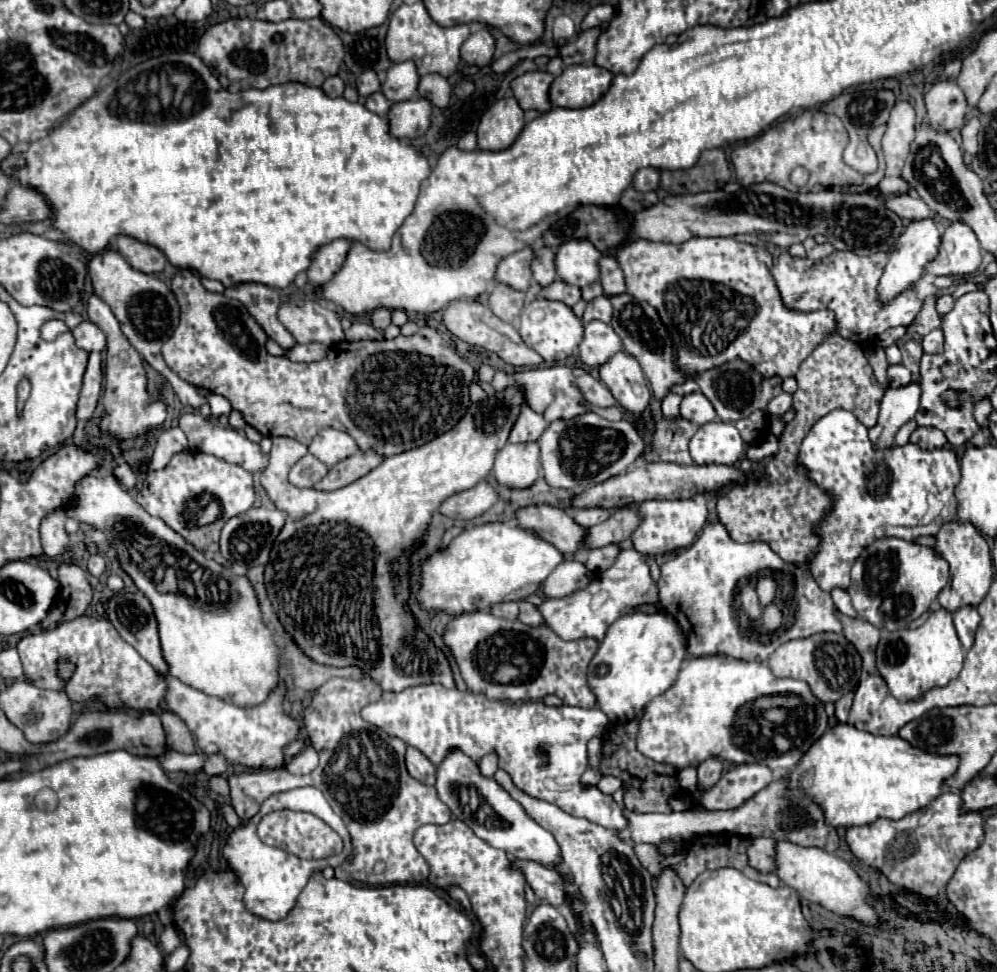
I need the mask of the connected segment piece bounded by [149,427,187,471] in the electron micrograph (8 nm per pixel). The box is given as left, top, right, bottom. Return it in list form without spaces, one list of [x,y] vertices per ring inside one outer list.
[[[171,427],[171,429],[163,431],[161,437],[157,439],[157,447],[149,459],[149,469],[153,469],[153,471],[163,469],[169,463],[169,457],[173,453],[179,453],[185,449],[187,449],[187,437],[183,435],[183,431],[179,431],[179,427]]]

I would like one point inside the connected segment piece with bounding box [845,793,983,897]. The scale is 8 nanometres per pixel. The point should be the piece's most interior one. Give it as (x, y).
(920, 852)

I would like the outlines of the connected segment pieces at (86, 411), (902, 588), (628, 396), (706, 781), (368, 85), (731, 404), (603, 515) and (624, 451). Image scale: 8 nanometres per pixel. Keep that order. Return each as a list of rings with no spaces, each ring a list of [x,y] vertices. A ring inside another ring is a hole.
[[[91,353],[89,363],[87,363],[87,371],[83,377],[83,389],[81,389],[79,403],[77,403],[77,419],[87,421],[93,415],[99,395],[101,395],[101,383],[103,383],[101,353]]]
[[[879,539],[871,543],[855,561],[847,591],[861,619],[867,619],[879,629],[885,627],[889,631],[897,631],[919,619],[937,599],[947,581],[949,565],[945,559],[935,555],[931,547],[913,545],[903,539]]]
[[[625,351],[615,353],[605,365],[599,367],[599,375],[625,413],[641,415],[645,411],[651,391],[639,363],[635,363],[631,355]]]
[[[709,757],[703,763],[699,763],[697,771],[699,771],[699,789],[713,787],[723,773],[723,761],[719,761],[717,757]]]
[[[363,71],[363,73],[359,75],[359,79],[357,79],[357,91],[359,91],[359,95],[363,95],[363,97],[379,91],[379,87],[381,87],[381,83],[379,83],[375,71]]]
[[[733,359],[733,361],[727,361],[723,365],[719,365],[719,367],[701,371],[695,377],[695,381],[697,381],[701,393],[707,395],[707,399],[711,399],[719,419],[727,421],[727,423],[735,423],[743,417],[751,415],[753,411],[765,409],[767,403],[783,391],[781,389],[781,383],[783,383],[781,377],[777,377],[777,375],[775,377],[763,377],[753,365],[749,365],[743,359]]]
[[[585,507],[585,509],[579,509],[577,515],[575,515],[575,521],[577,523],[583,523],[583,527],[593,527],[593,525],[599,525],[603,521],[607,521],[611,517],[611,511],[609,509],[603,509],[603,507]]]
[[[587,411],[567,421],[553,421],[537,443],[541,447],[541,463],[547,483],[557,489],[583,491],[589,485],[603,483],[631,467],[639,459],[639,451],[643,451],[643,443],[647,441],[643,441],[637,429],[625,419],[607,421],[597,413]]]

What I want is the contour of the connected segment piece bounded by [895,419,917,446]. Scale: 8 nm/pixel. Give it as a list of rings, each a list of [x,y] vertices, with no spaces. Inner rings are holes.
[[[915,420],[907,422],[903,425],[895,436],[895,442],[897,446],[903,446],[909,442],[911,433],[917,428]]]

